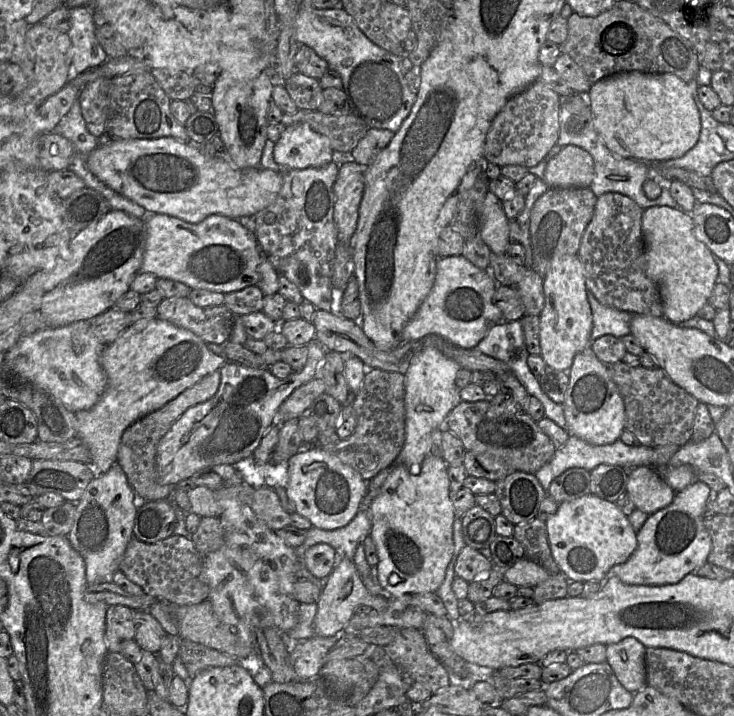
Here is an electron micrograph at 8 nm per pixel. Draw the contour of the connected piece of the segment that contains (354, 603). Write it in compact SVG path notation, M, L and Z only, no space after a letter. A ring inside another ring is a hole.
M338 560L323 584L317 602L318 611L314 620L315 635L329 637L343 632L359 606L369 606L377 612L384 612L389 606L389 596L387 594L385 596L374 596L368 592L353 560Z

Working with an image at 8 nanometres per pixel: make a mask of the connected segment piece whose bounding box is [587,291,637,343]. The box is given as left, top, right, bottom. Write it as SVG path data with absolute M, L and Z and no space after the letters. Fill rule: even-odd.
M587 291L587 296L593 317L593 326L590 337L591 343L604 335L622 338L625 335L631 334L631 319L633 318L633 315L637 313L620 311L602 305L589 291Z

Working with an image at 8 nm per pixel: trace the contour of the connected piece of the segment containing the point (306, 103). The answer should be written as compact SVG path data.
M297 72L287 79L284 85L298 109L318 110L323 92L319 80Z

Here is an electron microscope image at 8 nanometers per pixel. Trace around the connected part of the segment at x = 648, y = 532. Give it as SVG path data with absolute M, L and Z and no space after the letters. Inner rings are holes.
M701 481L676 492L670 505L649 515L637 532L638 545L635 552L626 562L613 566L606 578L616 576L628 585L676 584L687 574L694 573L703 566L712 549L711 537L705 528L703 516L711 495L714 492Z

